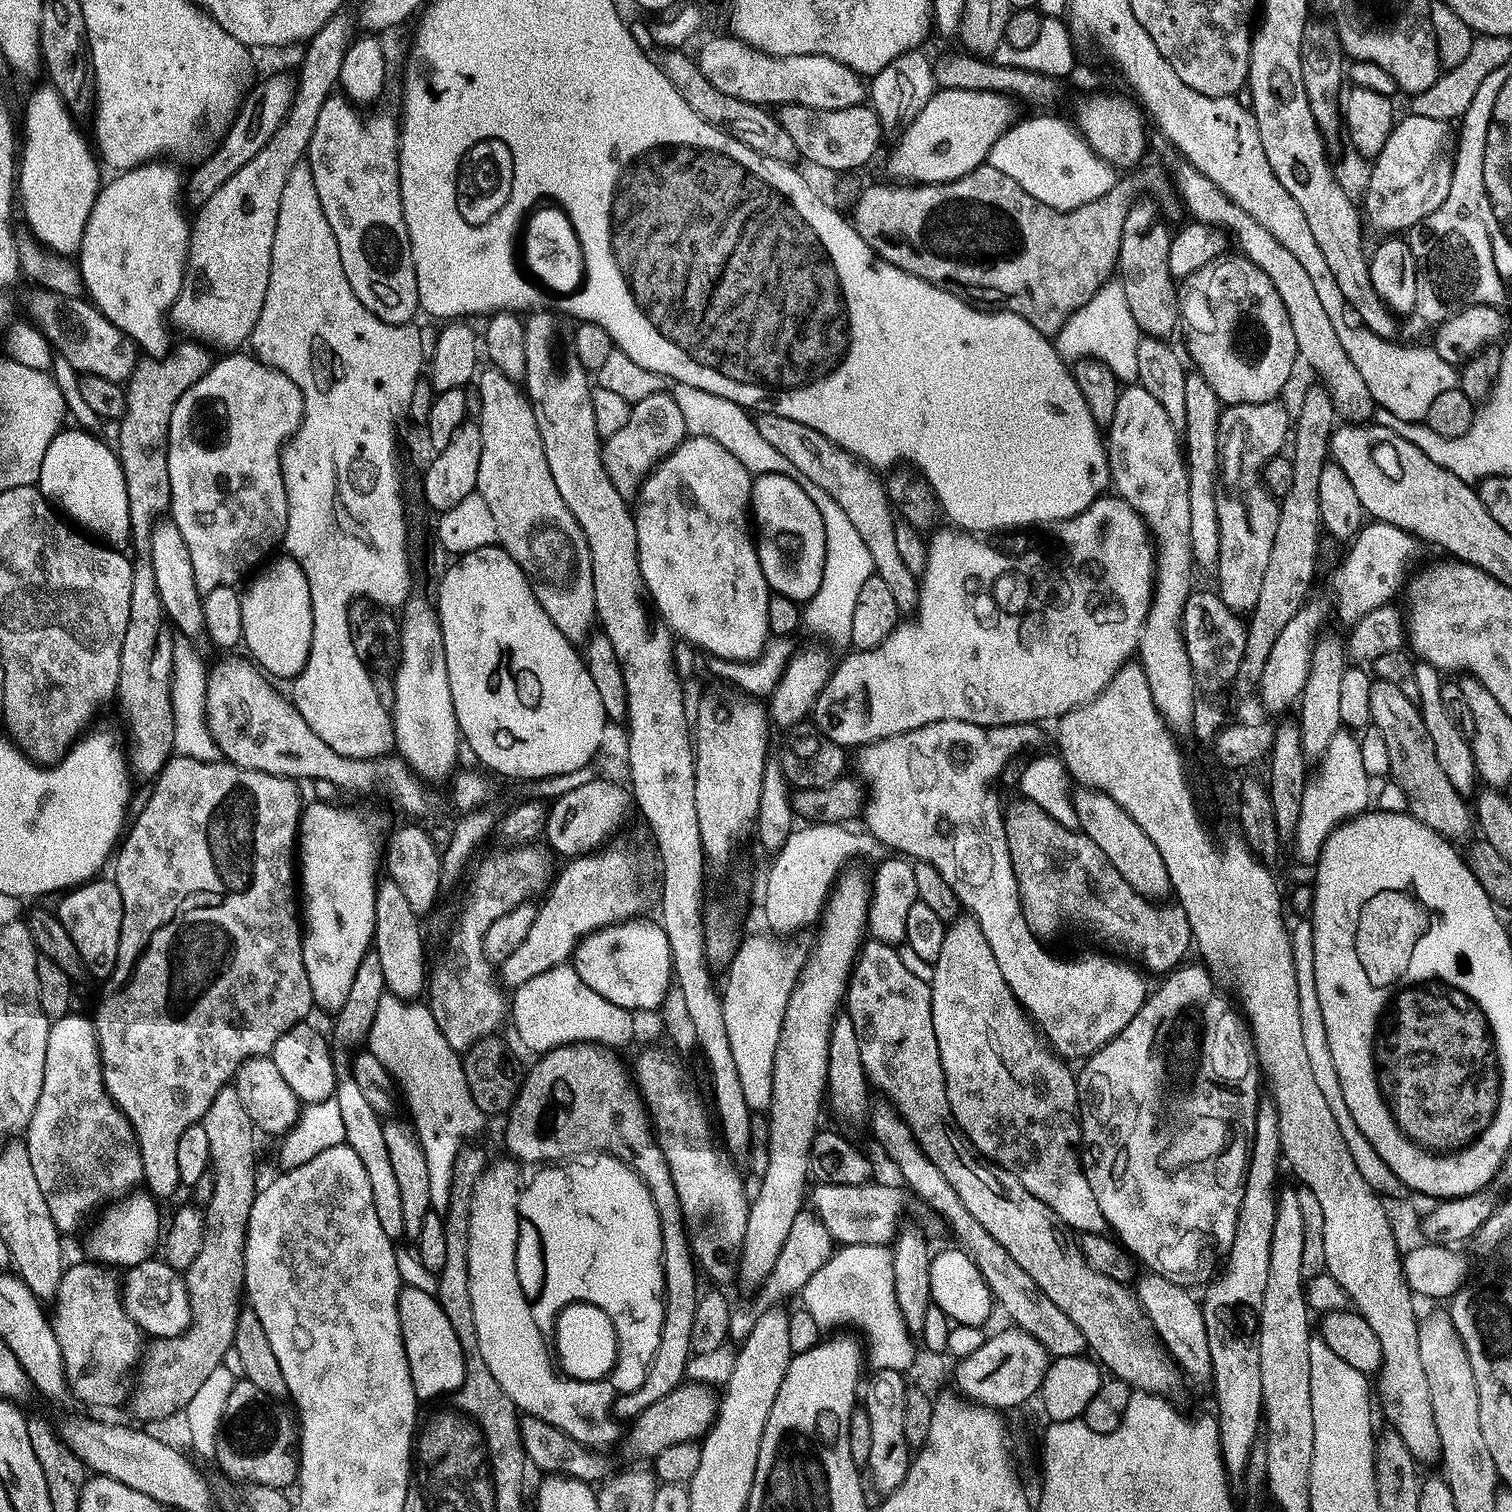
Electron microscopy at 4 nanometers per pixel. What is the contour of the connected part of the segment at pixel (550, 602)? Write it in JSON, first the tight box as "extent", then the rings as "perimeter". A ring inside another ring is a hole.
{"extent":[476,366,597,642],"perimeter":[[[493,366],[486,368],[478,376],[482,394],[482,414],[478,419],[482,434],[482,458],[478,462],[476,491],[482,498],[486,498],[486,506],[490,506],[490,514],[494,514],[499,547],[504,548],[506,554],[514,558],[514,562],[518,562],[534,590],[534,598],[538,598],[542,610],[550,614],[550,622],[554,622],[554,626],[562,630],[566,639],[573,642],[583,641],[597,623],[594,570],[590,562],[590,546],[586,542],[586,534],[582,534],[582,526],[578,526],[574,514],[570,514],[570,506],[562,502],[558,486],[554,486],[554,478],[546,462],[546,450],[542,446],[542,434],[521,385]]]}

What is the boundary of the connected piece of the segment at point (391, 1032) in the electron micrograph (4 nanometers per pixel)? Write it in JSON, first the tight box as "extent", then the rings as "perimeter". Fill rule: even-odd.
{"extent":[367,994,485,1213],"perimeter":[[[386,994],[378,1002],[378,1014],[374,1014],[372,1029],[368,1031],[367,1051],[372,1052],[378,1062],[388,1071],[396,1084],[400,1083],[408,1095],[408,1108],[412,1111],[410,1123],[416,1137],[420,1139],[422,1150],[426,1154],[426,1170],[430,1173],[430,1202],[432,1211],[445,1213],[450,1202],[451,1176],[454,1174],[455,1160],[469,1142],[475,1141],[476,1135],[484,1128],[485,1113],[480,1112],[470,1094],[470,1086],[466,1086],[466,1074],[461,1053],[455,1052],[446,1042],[442,1030],[438,1030],[438,1022],[434,1022],[434,1014],[427,1003],[409,1002],[394,995]]]}

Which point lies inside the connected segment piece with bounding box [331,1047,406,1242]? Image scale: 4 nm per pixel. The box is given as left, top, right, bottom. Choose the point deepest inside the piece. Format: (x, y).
(364, 1131)

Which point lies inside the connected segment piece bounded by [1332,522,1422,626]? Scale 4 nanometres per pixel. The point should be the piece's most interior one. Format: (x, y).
(1372, 573)

